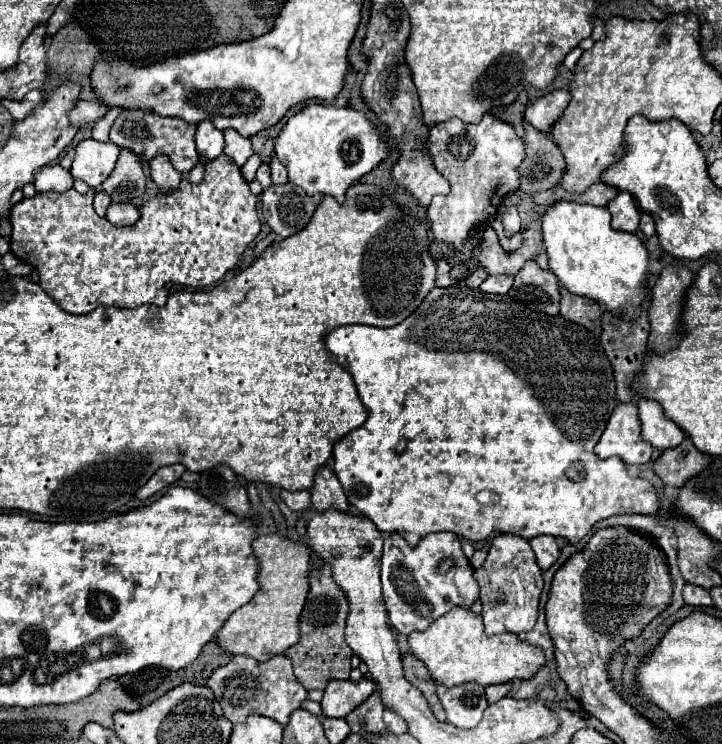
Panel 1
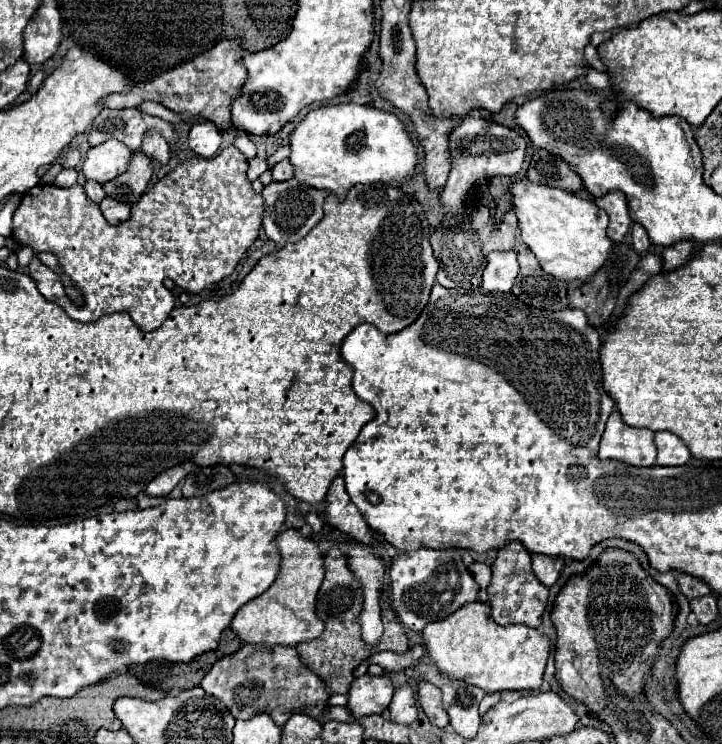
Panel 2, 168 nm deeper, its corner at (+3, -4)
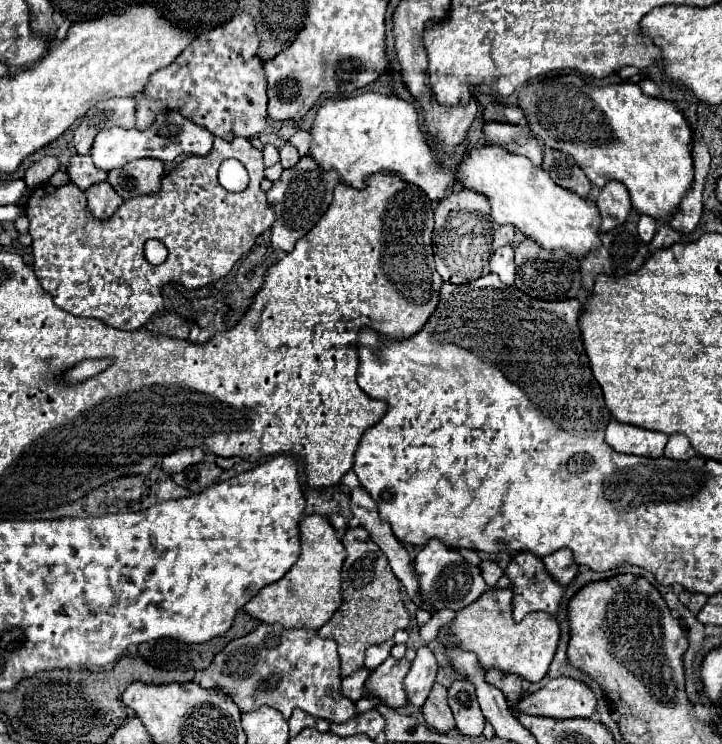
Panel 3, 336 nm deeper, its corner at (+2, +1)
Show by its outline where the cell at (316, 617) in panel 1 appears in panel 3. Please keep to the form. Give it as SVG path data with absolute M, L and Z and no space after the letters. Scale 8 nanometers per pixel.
M350 527L342 537L342 545L348 553L342 565L342 605L332 619L318 629L318 637L336 641L342 667L340 677L344 679L364 667L364 651L368 647L380 645L392 639L398 629L408 627L408 611L400 599L400 581L392 573L386 555L368 539L366 531Z

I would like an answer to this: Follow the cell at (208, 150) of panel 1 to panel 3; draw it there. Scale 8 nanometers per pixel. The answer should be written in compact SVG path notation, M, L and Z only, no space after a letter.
M170 111L162 113L158 117L158 123L150 127L150 131L136 131L136 129L122 129L122 127L110 127L96 135L90 157L94 165L102 171L112 171L116 167L124 167L126 163L142 157L156 157L160 161L174 161L178 155L208 155L214 143L214 135L202 127L192 123L190 119L184 119L182 115Z

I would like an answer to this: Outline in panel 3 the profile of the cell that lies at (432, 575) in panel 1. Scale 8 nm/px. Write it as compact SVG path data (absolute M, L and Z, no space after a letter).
M430 539L424 549L416 555L414 561L414 571L418 579L418 597L422 603L432 607L434 611L440 609L452 609L458 611L470 603L474 603L486 589L488 585L484 583L480 569L466 563L462 555L450 547L444 547L438 539Z

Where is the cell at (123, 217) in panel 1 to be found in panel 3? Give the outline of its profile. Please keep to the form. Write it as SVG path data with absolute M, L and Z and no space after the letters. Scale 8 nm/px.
M108 181L92 185L88 191L84 191L88 199L90 213L98 219L108 219L116 213L116 209L124 203L124 199L110 187Z

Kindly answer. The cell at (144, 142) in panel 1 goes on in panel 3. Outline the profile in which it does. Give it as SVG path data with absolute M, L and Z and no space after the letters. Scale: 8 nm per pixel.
M108 99L92 107L74 131L74 145L80 155L88 155L98 131L108 127L132 129L136 125L136 99Z

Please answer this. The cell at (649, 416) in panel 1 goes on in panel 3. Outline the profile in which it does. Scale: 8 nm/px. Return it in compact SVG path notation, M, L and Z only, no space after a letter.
M674 433L674 435L668 437L666 449L664 449L664 457L686 461L686 459L690 459L690 457L694 457L694 455L696 455L696 451L692 449L692 445L690 445L690 441L688 441L686 435Z

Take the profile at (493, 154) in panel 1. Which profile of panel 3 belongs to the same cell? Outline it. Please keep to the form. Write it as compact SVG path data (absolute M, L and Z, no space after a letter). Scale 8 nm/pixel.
M490 121L490 123L484 123L482 133L486 137L486 143L490 143L490 145L500 145L508 153L524 155L534 165L542 163L542 149L528 125L522 127L522 125Z

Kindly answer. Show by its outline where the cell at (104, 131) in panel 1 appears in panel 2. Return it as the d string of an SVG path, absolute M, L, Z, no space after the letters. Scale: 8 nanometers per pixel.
M70 149L63 156L61 156L61 160L59 160L59 164L63 166L63 168L76 168L79 164L79 160L81 160L81 154L79 154L79 150Z

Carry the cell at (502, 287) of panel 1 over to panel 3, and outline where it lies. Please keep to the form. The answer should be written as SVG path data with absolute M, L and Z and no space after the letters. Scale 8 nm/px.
M510 245L498 247L490 259L490 271L496 273L502 283L512 285L514 283L514 247Z

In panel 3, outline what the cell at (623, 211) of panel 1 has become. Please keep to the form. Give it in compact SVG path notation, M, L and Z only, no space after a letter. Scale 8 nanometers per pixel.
M610 181L600 189L596 205L602 213L602 231L612 231L616 225L624 223L628 213L632 211L630 195L626 187L618 181Z

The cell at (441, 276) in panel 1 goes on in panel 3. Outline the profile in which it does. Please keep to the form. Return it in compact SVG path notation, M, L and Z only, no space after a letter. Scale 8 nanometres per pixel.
M462 189L454 191L448 197L438 201L438 207L434 209L434 259L436 259L436 271L440 277L448 283L470 283L474 279L480 279L488 273L488 261L494 249L500 245L508 245L514 241L514 227L512 225L498 225L488 219L490 215L490 203L488 197L482 194Z

